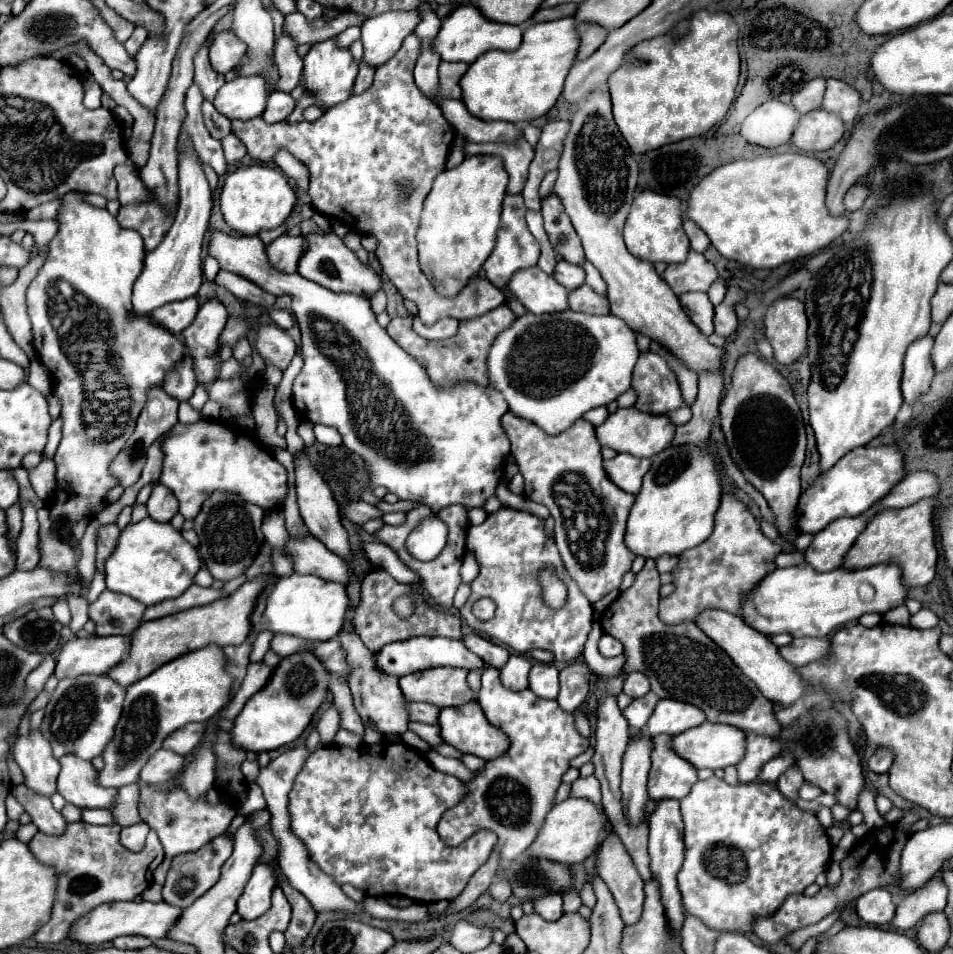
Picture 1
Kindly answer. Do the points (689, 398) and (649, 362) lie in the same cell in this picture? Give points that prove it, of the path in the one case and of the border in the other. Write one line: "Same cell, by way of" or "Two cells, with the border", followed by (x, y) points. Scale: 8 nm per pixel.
Two cells, with the border (650, 350), (653, 353), (663, 355), (671, 371), (675, 373), (685, 405)

